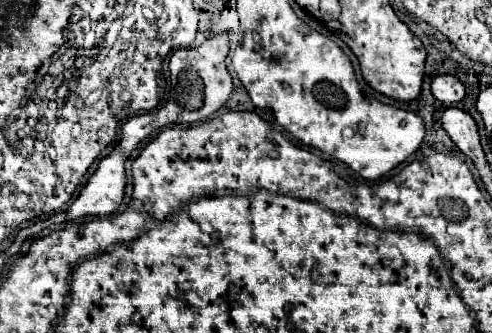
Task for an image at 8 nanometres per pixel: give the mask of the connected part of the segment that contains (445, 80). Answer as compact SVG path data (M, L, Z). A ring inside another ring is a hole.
M442 74L432 80L432 94L436 100L446 104L456 104L464 98L464 86L456 76Z

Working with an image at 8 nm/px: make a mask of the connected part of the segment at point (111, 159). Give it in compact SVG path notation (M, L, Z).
M116 146L106 158L100 160L96 172L88 178L80 196L66 210L68 220L82 216L108 216L112 214L124 198L126 156L120 146Z

